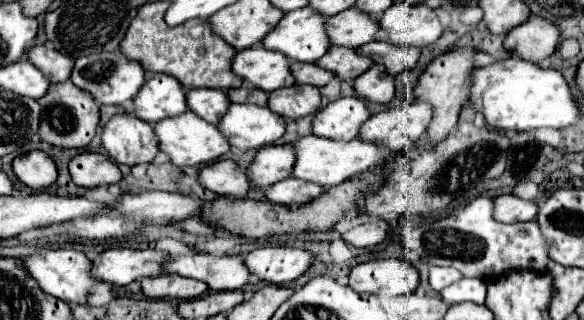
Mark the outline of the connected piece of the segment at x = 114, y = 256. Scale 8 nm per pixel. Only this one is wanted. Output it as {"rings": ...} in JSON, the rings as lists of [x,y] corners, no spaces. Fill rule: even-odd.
{"rings":[[[108,248],[92,260],[90,274],[96,280],[126,286],[142,276],[160,276],[166,252],[160,250],[134,250],[134,248]]]}

